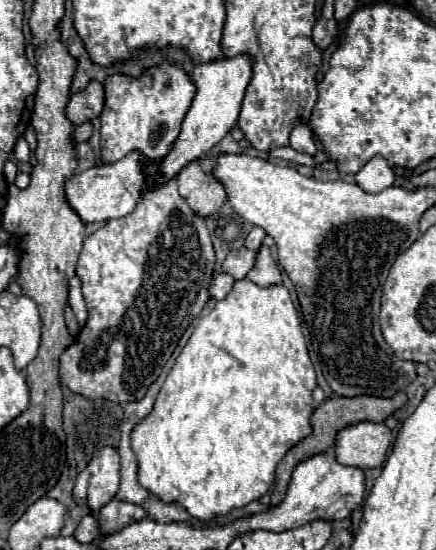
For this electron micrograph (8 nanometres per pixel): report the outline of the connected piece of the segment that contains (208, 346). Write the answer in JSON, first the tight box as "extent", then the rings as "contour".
{"extent":[131,278,317,520],"contour":[[[247,278],[237,280],[225,300],[217,302],[209,314],[195,318],[190,326],[193,328],[193,333],[181,350],[175,366],[171,368],[163,388],[159,390],[159,396],[157,396],[157,402],[155,402],[151,414],[139,426],[133,428],[131,446],[139,460],[137,480],[143,488],[147,488],[151,494],[161,498],[163,502],[181,504],[197,520],[211,520],[215,516],[227,514],[231,508],[241,508],[241,506],[249,504],[251,500],[259,500],[273,484],[275,466],[279,464],[279,460],[287,454],[287,450],[291,450],[295,444],[299,444],[303,438],[307,438],[311,434],[311,426],[309,426],[309,416],[313,412],[311,392],[317,386],[317,378],[315,378],[315,368],[309,358],[307,344],[305,344],[303,332],[301,332],[301,320],[299,320],[297,308],[289,296],[289,290],[283,284],[273,284],[273,286],[261,288]]]}

